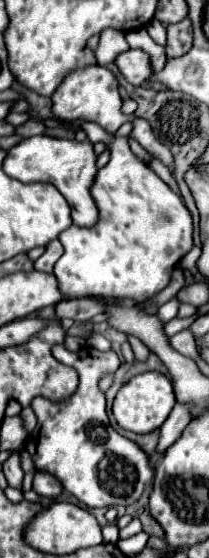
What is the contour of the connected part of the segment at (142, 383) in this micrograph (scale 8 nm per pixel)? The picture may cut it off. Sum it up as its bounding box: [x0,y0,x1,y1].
[112,372,176,434]

